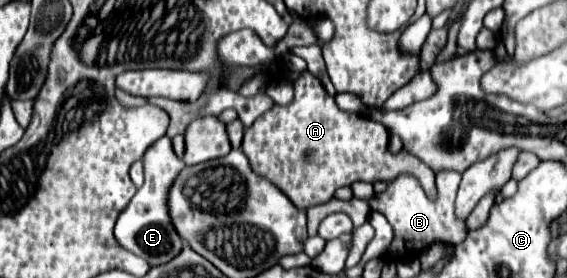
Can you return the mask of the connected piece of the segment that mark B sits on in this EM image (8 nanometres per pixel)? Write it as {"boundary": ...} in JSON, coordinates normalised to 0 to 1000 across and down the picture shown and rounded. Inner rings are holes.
{"boundary":[[[774,615],[767,637],[774,701],[771,723],[757,723],[739,651],[725,637],[725,622],[707,622],[697,651],[683,665],[675,694],[661,694],[651,716],[654,759],[675,766],[697,831],[697,853],[679,910],[683,932],[697,932],[704,910],[743,910],[760,874],[810,881],[820,867],[827,824],[820,809],[820,788],[810,788],[802,773],[802,694],[808,687],[813,637],[806,615]]]}

